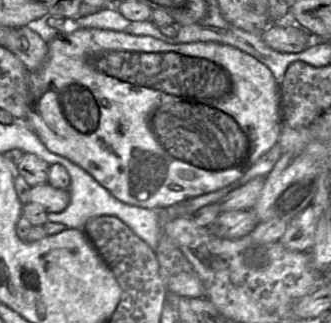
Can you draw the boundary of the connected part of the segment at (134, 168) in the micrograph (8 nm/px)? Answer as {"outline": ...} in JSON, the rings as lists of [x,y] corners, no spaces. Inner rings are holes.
{"outline":[[[98,28],[59,32],[47,46],[47,55],[41,66],[28,73],[31,107],[26,118],[27,124],[49,151],[80,166],[123,203],[147,209],[163,209],[219,190],[240,179],[279,140],[283,128],[280,85],[266,65],[236,47],[217,42],[169,44],[152,36]]]}

